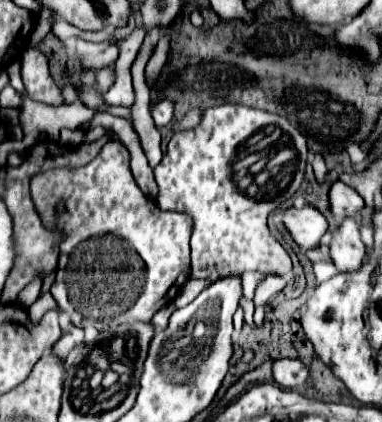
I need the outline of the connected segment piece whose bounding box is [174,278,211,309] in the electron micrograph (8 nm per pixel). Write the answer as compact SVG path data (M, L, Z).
M189 279L183 287L181 287L181 291L179 291L179 295L174 300L174 304L176 307L182 308L187 304L191 303L199 293L209 287L211 283L203 280Z

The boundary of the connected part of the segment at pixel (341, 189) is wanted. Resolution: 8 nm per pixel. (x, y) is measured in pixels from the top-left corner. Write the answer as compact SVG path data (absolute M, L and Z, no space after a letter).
M337 181L333 183L331 191L329 191L329 201L331 201L331 211L335 217L345 219L345 217L355 217L363 207L363 197L351 189L349 185Z

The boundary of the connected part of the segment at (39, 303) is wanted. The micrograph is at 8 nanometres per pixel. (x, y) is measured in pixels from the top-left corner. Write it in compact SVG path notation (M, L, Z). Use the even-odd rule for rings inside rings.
M43 293L31 307L29 307L29 319L33 323L39 323L43 319L43 315L51 309L57 309L57 301L51 297L51 293Z

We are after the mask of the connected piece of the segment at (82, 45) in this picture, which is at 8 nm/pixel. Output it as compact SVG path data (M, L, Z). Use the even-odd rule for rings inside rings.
M77 39L77 51L85 55L83 67L91 69L91 71L97 71L97 69L105 67L107 63L111 63L119 57L117 41L103 41L99 45L91 45L91 43L85 43L85 41Z

